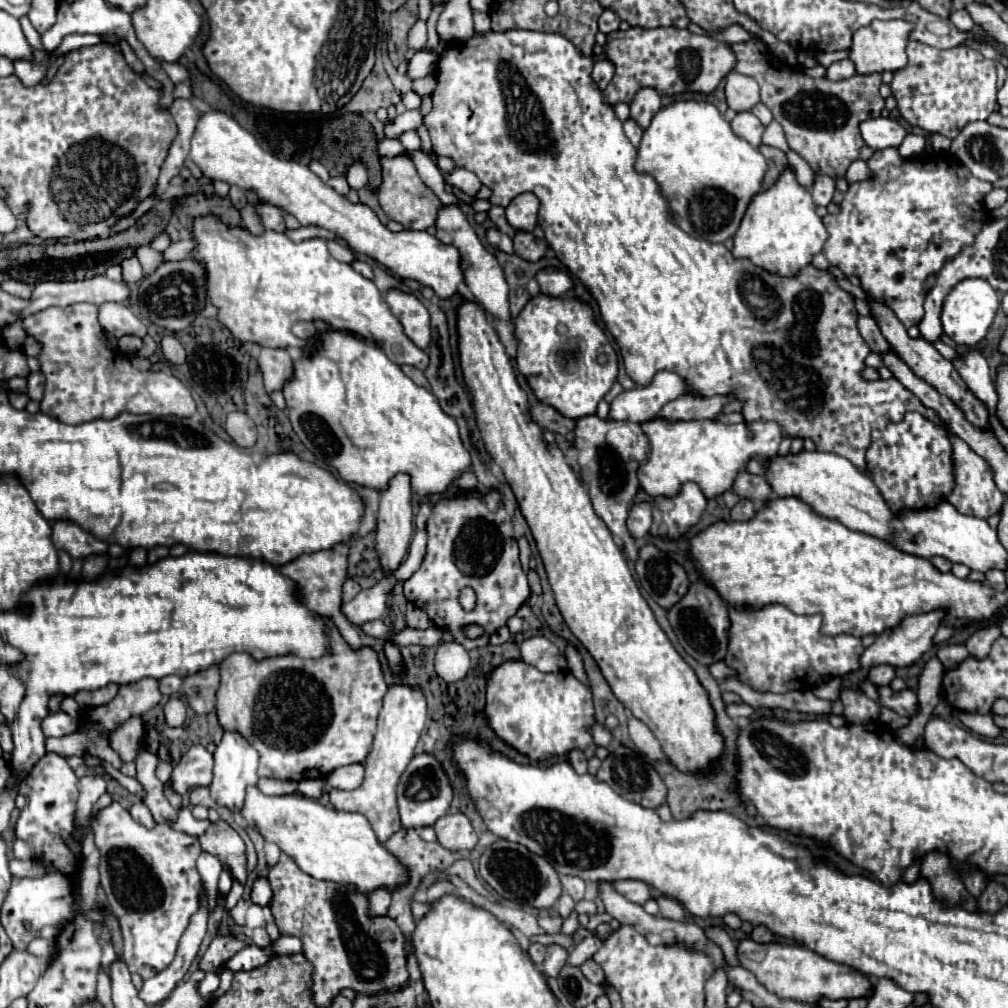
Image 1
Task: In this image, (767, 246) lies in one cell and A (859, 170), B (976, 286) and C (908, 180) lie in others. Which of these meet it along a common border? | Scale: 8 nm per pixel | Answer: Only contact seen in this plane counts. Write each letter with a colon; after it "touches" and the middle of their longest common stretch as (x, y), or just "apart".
A: apart
B: apart
C: touches (826, 231)

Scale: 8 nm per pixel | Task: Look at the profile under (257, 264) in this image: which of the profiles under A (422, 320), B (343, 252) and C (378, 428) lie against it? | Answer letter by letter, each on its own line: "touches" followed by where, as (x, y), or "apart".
A: touches (401, 324)
B: touches (335, 257)
C: touches (369, 343)

